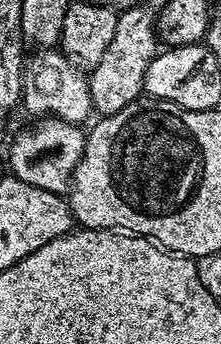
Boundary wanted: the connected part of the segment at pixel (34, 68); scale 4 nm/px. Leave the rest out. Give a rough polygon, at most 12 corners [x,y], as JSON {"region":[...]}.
{"region":[[62,51],[23,69],[22,111],[86,125],[88,73]]}

